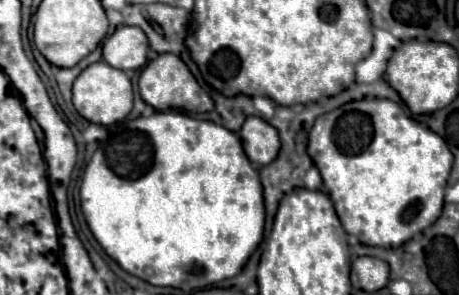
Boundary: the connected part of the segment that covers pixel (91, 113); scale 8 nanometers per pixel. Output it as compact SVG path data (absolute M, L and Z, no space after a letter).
M97 61L81 71L73 83L73 105L81 117L97 125L113 125L123 121L133 107L133 87L129 77L105 61Z

